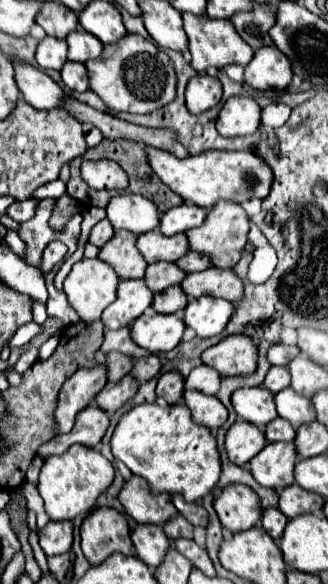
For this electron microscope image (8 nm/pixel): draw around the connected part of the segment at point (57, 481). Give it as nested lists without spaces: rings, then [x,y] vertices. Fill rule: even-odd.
[[[73,445],[63,455],[45,459],[39,475],[39,495],[45,501],[45,511],[51,521],[71,521],[81,513],[95,509],[95,501],[113,483],[113,465],[95,449]]]

